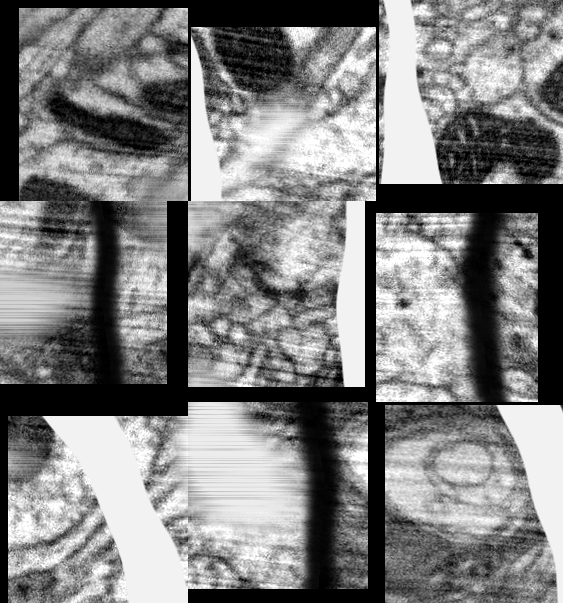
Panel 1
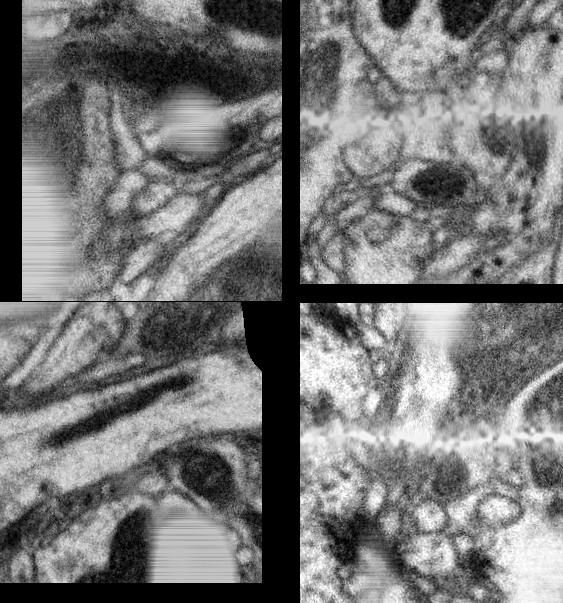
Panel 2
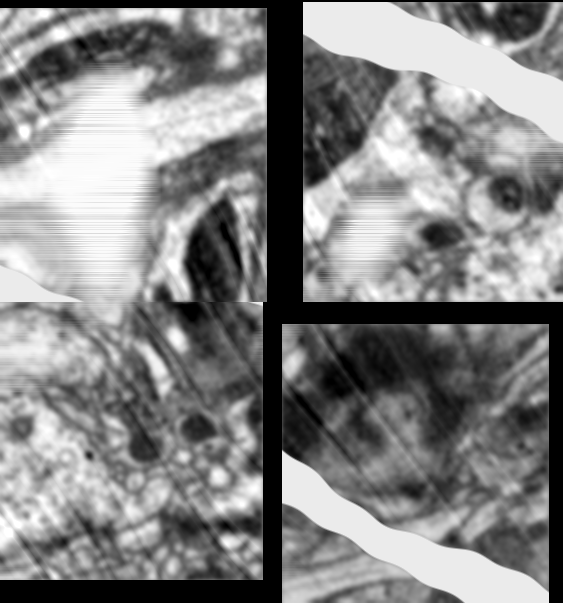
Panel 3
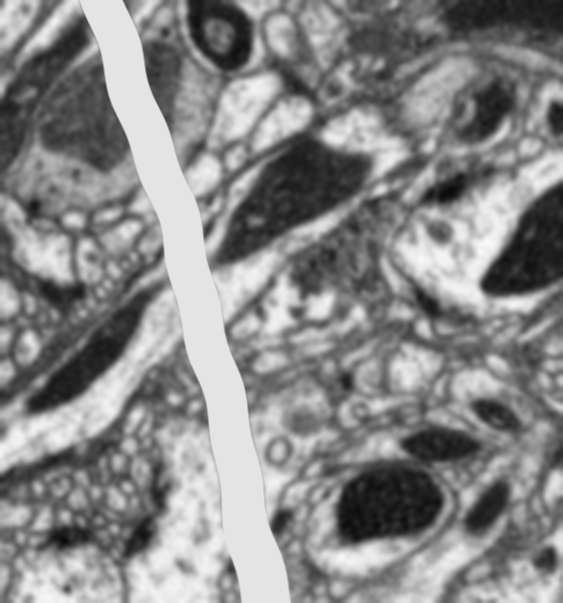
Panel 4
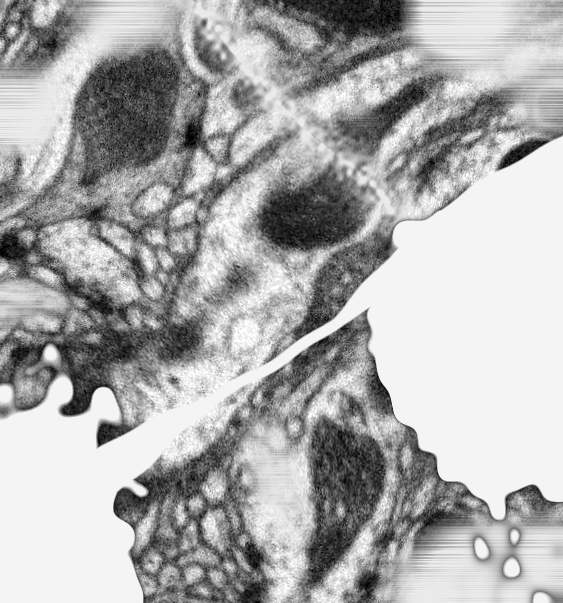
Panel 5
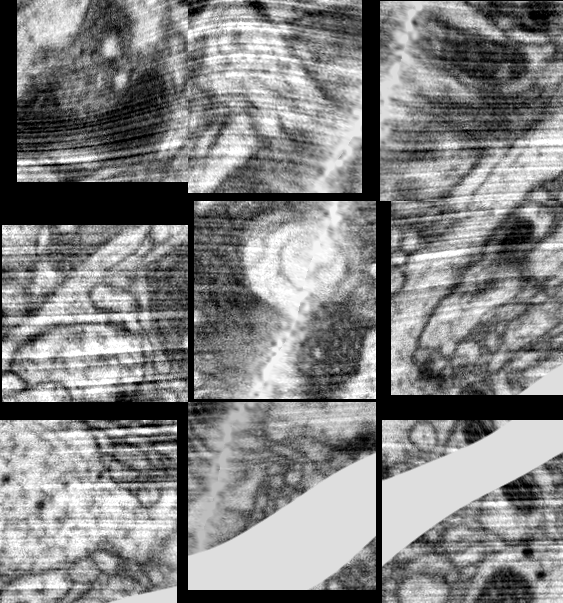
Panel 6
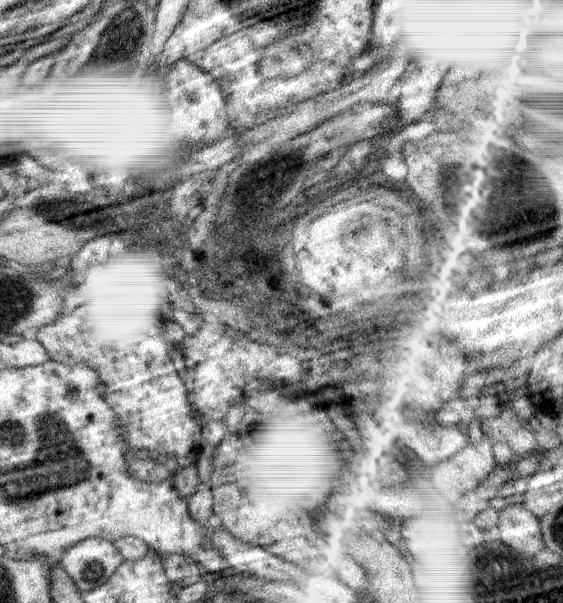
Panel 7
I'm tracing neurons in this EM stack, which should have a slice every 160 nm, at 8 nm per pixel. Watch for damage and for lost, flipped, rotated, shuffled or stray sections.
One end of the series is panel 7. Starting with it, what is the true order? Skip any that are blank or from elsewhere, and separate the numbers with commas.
7, 1, 6, 3, 2, 5, 4

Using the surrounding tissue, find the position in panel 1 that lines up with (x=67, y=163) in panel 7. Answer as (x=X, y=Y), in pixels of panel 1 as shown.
(x=4, y=346)

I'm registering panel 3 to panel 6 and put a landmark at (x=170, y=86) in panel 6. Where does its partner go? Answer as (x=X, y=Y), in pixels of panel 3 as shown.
(x=454, y=437)

